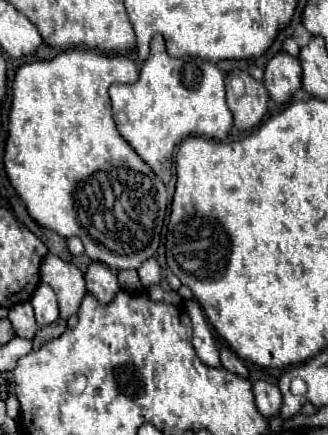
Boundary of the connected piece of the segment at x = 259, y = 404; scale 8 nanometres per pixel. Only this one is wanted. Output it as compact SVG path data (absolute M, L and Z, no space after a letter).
M256 381L252 385L252 393L254 393L254 403L256 409L264 415L264 417L272 417L278 415L280 407L282 407L282 393L276 385L266 383L266 381Z

